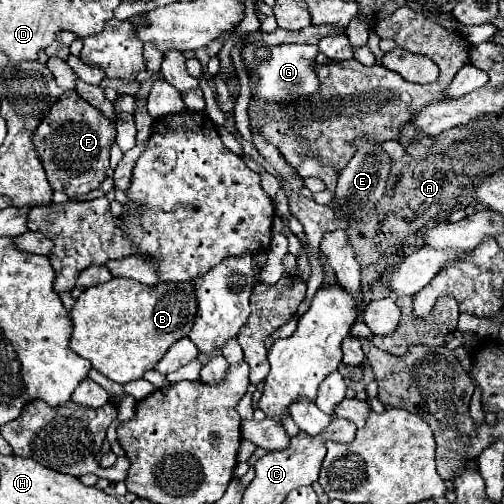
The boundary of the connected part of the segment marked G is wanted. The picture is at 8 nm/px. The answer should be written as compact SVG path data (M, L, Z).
M251 44L243 50L243 56L245 56L245 62L247 62L247 70L253 70L259 74L259 82L255 86L255 94L265 98L265 100L273 100L273 102L285 102L289 98L299 98L299 96L305 96L305 94L311 94L319 88L319 82L317 82L317 76L313 72L313 62L315 62L315 56L319 52L317 46L311 46L311 44L281 44L281 46L273 46L269 48L269 58L263 62L263 64L257 64L255 66L255 46L261 46L261 44Z

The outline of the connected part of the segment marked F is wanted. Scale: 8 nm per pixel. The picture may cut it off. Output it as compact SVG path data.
M75 90L63 92L33 132L33 144L39 160L43 162L51 188L65 192L69 198L97 190L107 178L109 150L115 142L115 134L117 130L111 118L85 102Z

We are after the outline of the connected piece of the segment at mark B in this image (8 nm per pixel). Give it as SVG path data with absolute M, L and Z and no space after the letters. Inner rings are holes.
M111 278L105 284L83 290L75 300L69 314L73 324L69 348L87 358L109 380L127 384L153 370L169 346L189 334L195 312L191 282L145 286L127 278Z

